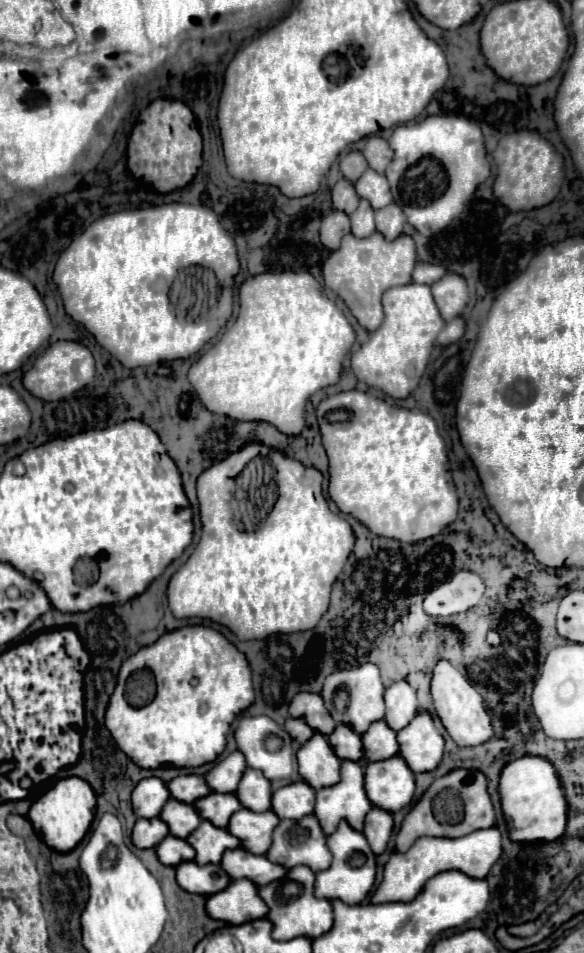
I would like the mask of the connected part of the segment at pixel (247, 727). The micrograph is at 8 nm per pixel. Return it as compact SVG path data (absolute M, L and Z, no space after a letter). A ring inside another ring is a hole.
M246 716L246 718L242 718L238 722L234 738L236 738L238 750L246 756L246 764L250 768L260 770L268 780L290 778L292 768L294 768L294 764L292 764L292 760L294 760L292 738L272 718L268 718L268 716Z

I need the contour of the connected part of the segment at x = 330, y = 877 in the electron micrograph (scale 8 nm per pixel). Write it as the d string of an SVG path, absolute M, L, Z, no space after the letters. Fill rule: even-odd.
M344 820L340 822L338 830L328 836L328 848L332 852L332 864L328 870L316 874L316 886L314 894L316 898L326 898L326 900L344 900L346 904L360 904L366 900L368 892L374 886L376 880L376 856L368 848L368 842L364 840L362 832L356 832Z

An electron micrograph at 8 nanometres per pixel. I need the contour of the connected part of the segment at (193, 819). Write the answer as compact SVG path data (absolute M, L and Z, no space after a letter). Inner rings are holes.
M172 798L164 804L160 818L168 824L170 834L176 838L186 838L200 826L200 816L196 816L196 810L190 804Z

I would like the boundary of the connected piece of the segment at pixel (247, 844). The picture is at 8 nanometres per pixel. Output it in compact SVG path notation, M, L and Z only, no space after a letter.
M240 808L228 824L228 832L242 842L242 848L252 854L266 854L272 844L272 830L278 824L278 816L268 812L248 812L248 808Z

